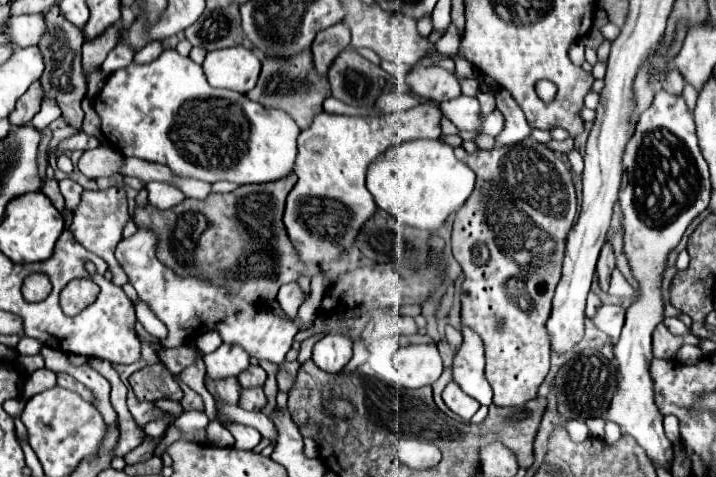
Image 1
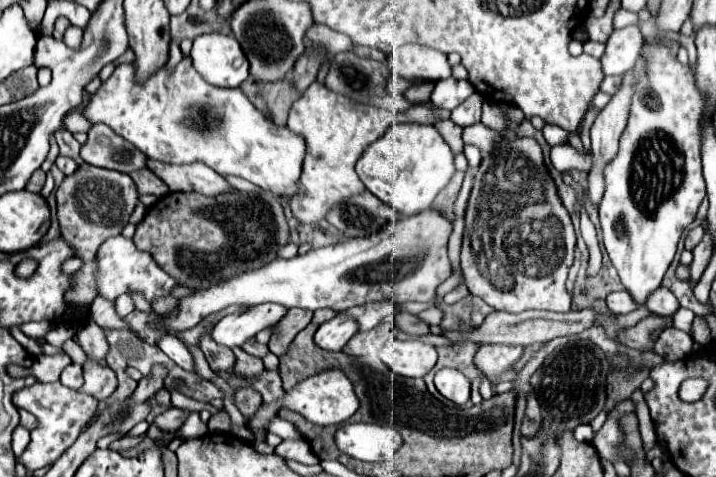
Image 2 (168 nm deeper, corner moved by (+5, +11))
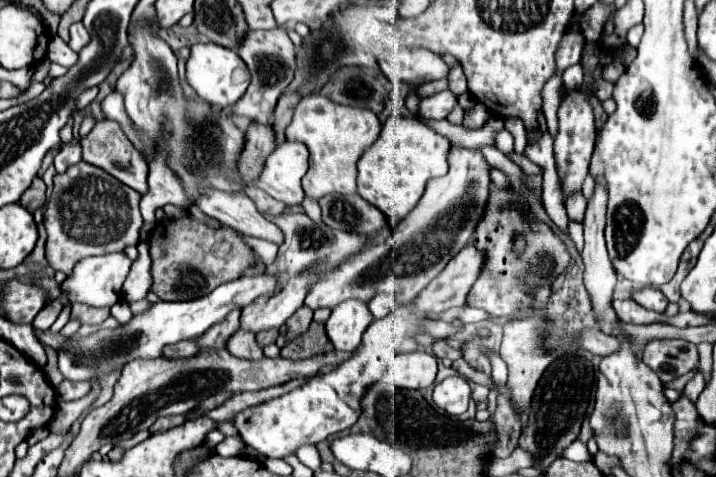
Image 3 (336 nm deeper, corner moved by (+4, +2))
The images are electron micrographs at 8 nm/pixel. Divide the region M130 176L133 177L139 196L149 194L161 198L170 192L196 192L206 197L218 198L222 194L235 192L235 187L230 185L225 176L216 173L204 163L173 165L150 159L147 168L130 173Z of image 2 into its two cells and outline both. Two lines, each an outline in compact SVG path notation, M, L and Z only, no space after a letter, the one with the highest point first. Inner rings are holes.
M150 159L147 168L160 177L170 192L196 192L215 198L235 192L235 187L230 185L225 176L204 163L173 165Z
M148 168L139 169L136 172L130 173L130 176L133 177L139 196L149 194L161 198L170 193L170 189L163 183L160 177L157 177Z

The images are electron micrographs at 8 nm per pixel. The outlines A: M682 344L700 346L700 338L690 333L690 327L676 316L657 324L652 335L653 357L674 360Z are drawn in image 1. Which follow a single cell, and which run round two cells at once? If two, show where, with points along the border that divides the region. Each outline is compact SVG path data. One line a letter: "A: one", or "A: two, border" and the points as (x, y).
A: two, border (661, 323), (675, 335), (689, 333)

